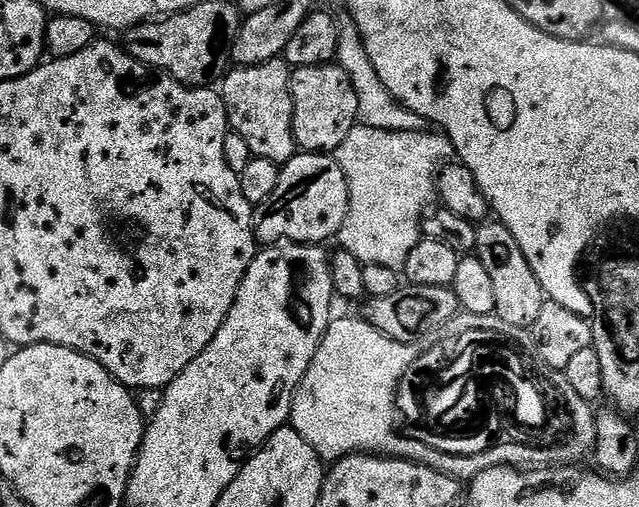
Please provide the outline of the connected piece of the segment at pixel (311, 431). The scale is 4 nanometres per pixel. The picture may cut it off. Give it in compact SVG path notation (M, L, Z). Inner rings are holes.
M334 316L330 320L325 338L319 343L315 351L315 359L311 359L311 367L303 375L299 387L293 393L293 406L289 412L291 427L310 447L314 449L322 462L332 463L348 457L354 453L372 453L374 455L388 455L399 457L402 461L414 461L417 465L426 465L440 473L446 473L449 477L456 477L458 482L468 483L474 477L478 477L483 471L500 465L511 465L514 467L541 467L553 466L555 464L568 464L573 453L569 449L560 449L555 456L543 457L540 454L534 455L527 446L522 443L516 445L494 444L489 449L479 454L467 454L465 456L453 456L441 450L432 449L427 443L419 441L412 435L396 437L393 428L397 425L399 417L399 394L397 388L405 377L405 372L410 372L414 365L409 362L409 342L396 341L385 337L383 331L371 327L360 316L340 317Z

